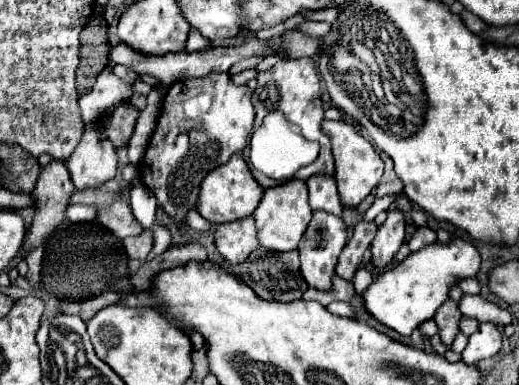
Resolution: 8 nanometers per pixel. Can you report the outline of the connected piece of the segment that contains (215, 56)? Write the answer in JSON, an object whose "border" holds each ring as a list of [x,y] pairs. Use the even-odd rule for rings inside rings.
{"border":[[[253,40],[249,44],[233,46],[233,48],[227,48],[227,50],[211,48],[207,52],[193,52],[193,54],[177,52],[177,54],[167,54],[167,56],[147,56],[147,54],[139,54],[137,50],[129,48],[127,44],[119,44],[119,46],[111,48],[111,60],[115,64],[125,64],[127,68],[135,70],[137,74],[149,74],[149,76],[157,78],[165,86],[169,86],[173,82],[179,82],[179,80],[183,80],[187,76],[207,76],[209,72],[229,72],[229,68],[235,62],[239,62],[243,58],[251,58],[251,56],[265,56],[265,50],[263,50],[261,40]]]}

